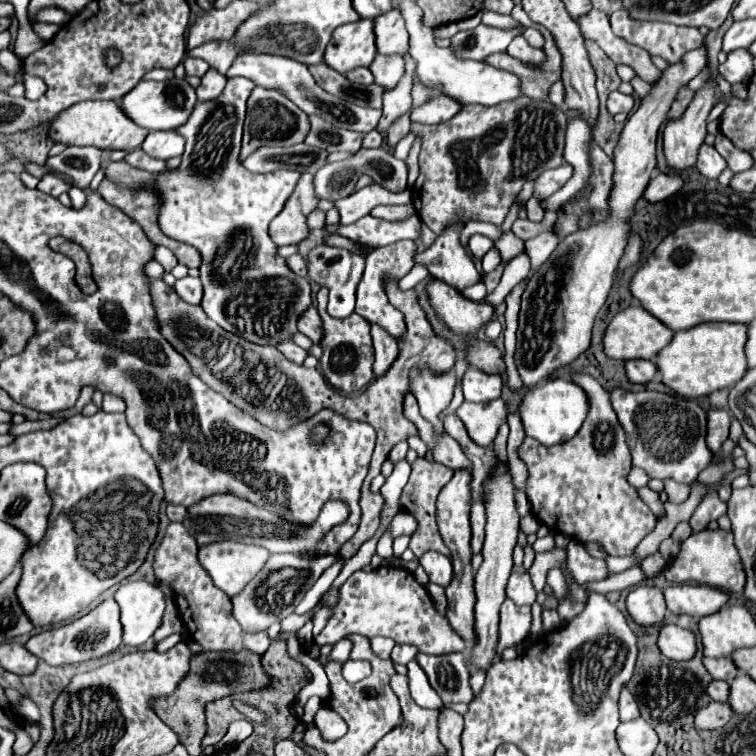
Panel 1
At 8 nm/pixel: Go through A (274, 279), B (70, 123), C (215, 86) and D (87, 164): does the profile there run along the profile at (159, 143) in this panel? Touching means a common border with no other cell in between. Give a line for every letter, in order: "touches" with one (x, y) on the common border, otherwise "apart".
A: touches (183, 138)
B: touches (144, 138)
C: apart
D: apart

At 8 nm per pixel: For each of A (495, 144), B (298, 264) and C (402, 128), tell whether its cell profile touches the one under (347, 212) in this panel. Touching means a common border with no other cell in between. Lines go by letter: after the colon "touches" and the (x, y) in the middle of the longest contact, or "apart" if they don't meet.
A: touches (411, 194)
B: apart
C: apart

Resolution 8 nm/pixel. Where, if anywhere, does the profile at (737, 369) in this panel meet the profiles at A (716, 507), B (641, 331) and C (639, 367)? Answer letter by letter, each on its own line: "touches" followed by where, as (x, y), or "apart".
A: apart
B: touches (664, 346)
C: touches (655, 366)

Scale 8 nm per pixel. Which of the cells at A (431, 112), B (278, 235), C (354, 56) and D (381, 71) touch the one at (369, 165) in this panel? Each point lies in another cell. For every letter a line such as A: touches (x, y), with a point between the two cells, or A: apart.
A: apart
B: touches (314, 188)
C: apart
D: apart

